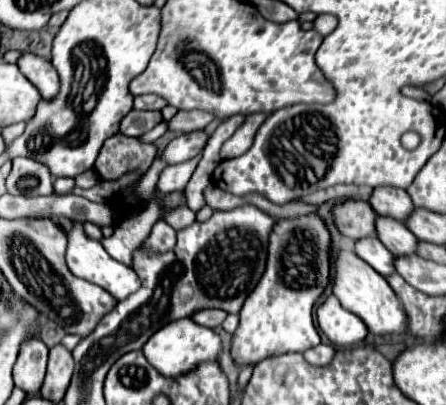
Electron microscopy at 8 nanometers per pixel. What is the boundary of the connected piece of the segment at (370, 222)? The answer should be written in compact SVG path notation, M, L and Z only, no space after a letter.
M344 201L334 207L334 217L342 235L358 241L376 237L376 213L366 201Z

